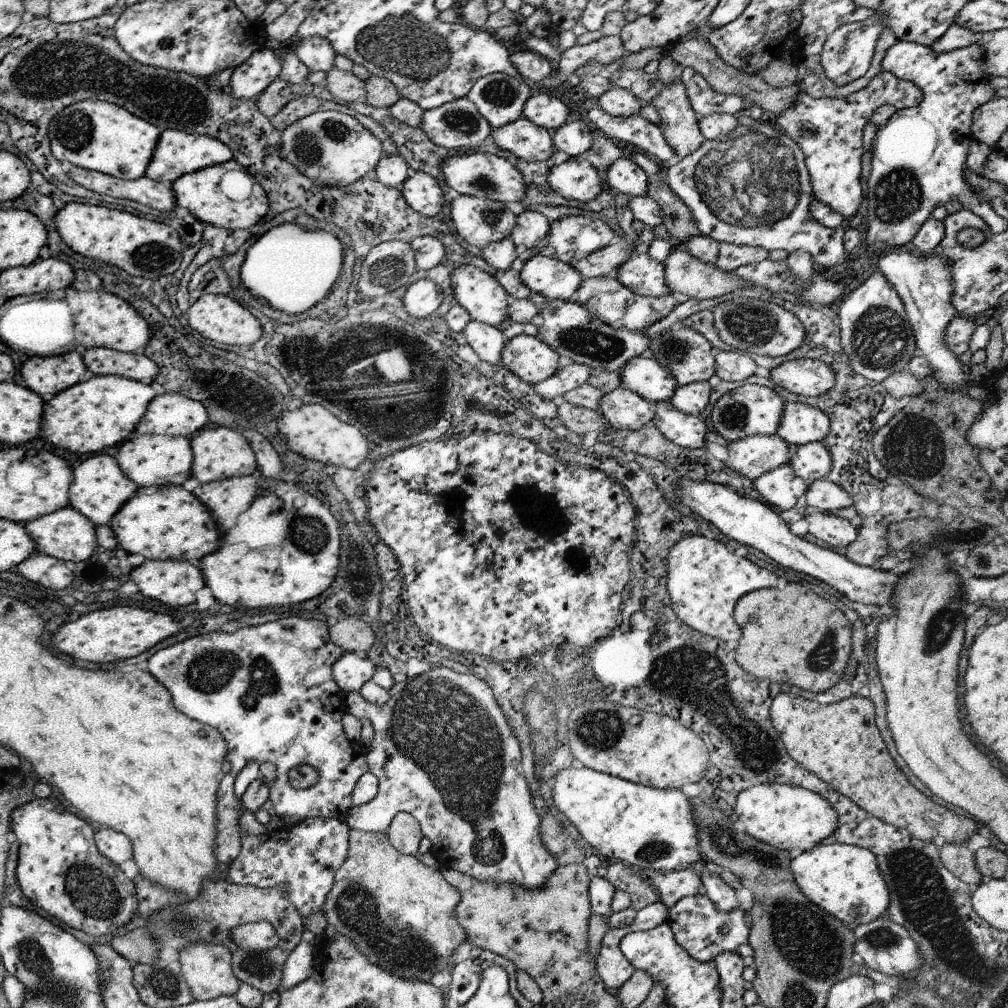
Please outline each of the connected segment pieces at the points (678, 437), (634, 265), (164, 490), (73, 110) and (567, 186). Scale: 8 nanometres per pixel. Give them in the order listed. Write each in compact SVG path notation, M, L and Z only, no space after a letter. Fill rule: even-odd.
M656 401L652 406L652 424L674 445L694 449L706 447L707 428L700 418L680 412L668 401Z
M645 248L632 251L617 270L618 282L632 292L661 297L672 293L665 283L664 265L651 257Z
M183 486L139 488L136 496L120 508L109 526L114 530L119 547L150 561L200 562L224 545L224 532L219 528L214 513L194 493L184 490Z
M94 98L66 107L52 118L51 124L48 134L52 138L52 153L58 161L128 180L145 176L162 135L158 126L132 116L118 105Z
M584 156L570 157L547 174L547 185L557 195L578 203L589 203L600 194L600 180L597 170Z

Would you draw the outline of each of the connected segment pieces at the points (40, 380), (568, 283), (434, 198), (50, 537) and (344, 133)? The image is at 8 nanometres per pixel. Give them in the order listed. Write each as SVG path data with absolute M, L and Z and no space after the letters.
M76 351L54 357L28 357L26 362L22 362L22 378L26 387L40 397L59 395L92 376L83 357Z
M541 255L527 260L518 271L522 283L550 300L568 301L582 280L572 265Z
M415 171L400 185L402 196L422 216L436 216L444 206L444 192L438 186L436 177Z
M69 505L28 522L26 528L31 533L32 540L36 542L36 549L39 553L58 558L71 566L88 560L98 546L94 522Z
M318 111L281 131L280 156L316 183L342 188L364 178L382 158L382 144L357 119L340 111Z

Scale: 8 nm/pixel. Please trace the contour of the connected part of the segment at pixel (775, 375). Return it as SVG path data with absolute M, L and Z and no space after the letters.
M798 359L770 371L770 380L797 395L816 397L834 384L834 374L822 360Z

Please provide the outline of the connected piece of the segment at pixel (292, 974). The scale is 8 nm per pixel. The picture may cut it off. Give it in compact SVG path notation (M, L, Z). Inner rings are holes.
M303 928L303 939L296 949L288 956L286 964L284 964L284 974L282 988L280 990L290 990L294 986L301 985L313 973L314 954L315 954L315 935Z

